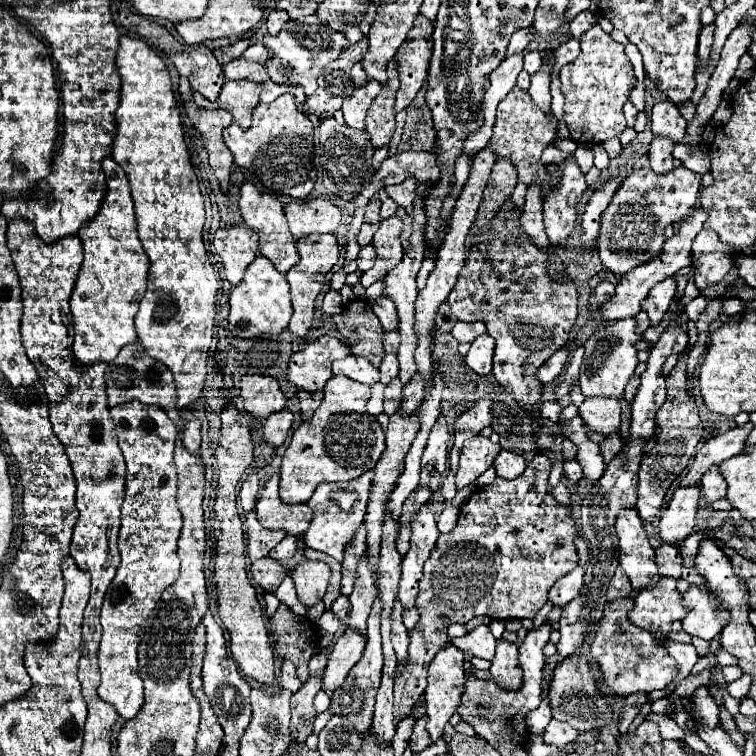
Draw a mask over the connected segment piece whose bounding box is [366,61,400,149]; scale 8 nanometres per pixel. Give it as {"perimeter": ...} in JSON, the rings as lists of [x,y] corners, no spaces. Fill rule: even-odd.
{"perimeter":[[[396,61],[387,66],[388,81],[383,85],[380,95],[372,101],[366,115],[366,131],[370,133],[370,141],[374,149],[380,149],[390,143],[394,135],[394,97],[400,85]]]}

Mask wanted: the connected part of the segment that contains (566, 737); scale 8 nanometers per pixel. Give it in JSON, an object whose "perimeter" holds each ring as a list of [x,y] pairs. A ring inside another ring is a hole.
{"perimeter":[[[552,719],[544,731],[544,743],[550,743],[550,745],[556,745],[556,747],[564,747],[568,743],[572,743],[574,739],[578,737],[578,731],[568,725],[568,723],[562,723],[562,721],[556,721]]]}

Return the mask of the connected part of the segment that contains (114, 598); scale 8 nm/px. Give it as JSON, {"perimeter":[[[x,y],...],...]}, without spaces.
{"perimeter":[[[116,405],[110,409],[110,415],[116,425],[118,443],[128,471],[118,537],[122,563],[106,591],[100,613],[102,641],[98,663],[102,681],[98,695],[112,703],[120,717],[134,719],[144,705],[144,687],[138,675],[136,651],[144,637],[150,611],[156,607],[168,585],[174,583],[180,569],[176,541],[182,527],[182,515],[176,505],[176,467],[172,459],[178,433],[160,407]]]}

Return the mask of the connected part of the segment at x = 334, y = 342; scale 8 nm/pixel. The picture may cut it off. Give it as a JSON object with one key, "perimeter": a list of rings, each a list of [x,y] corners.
{"perimeter":[[[322,335],[296,351],[288,363],[288,381],[306,391],[318,391],[332,377],[332,363],[350,355],[350,347],[340,339]]]}

